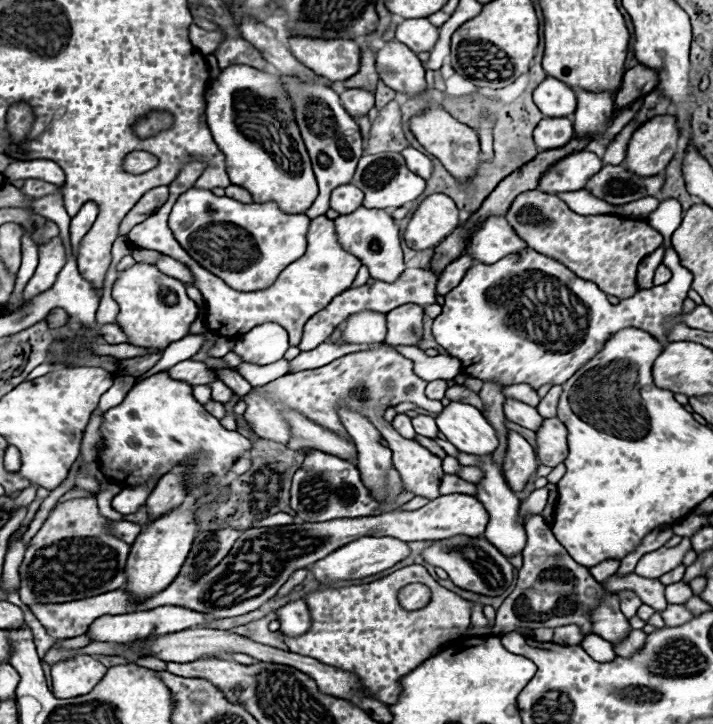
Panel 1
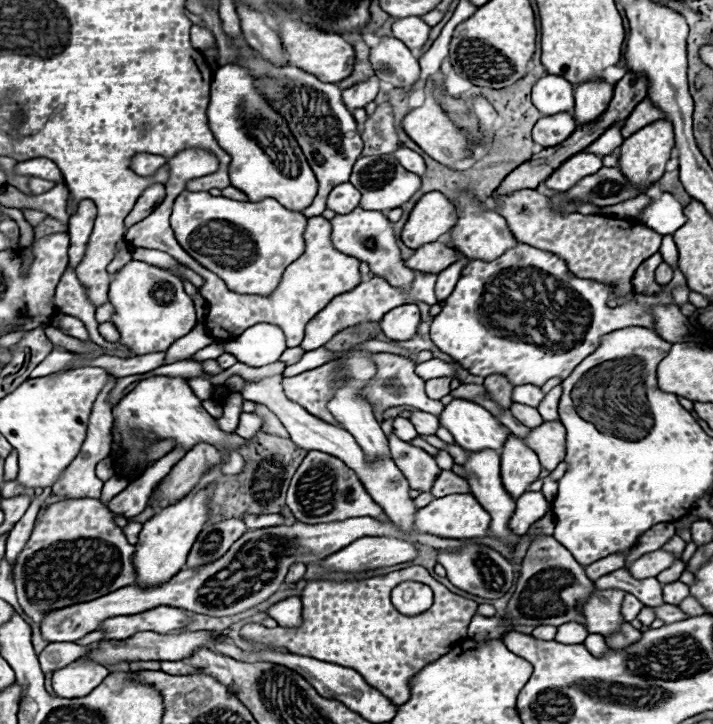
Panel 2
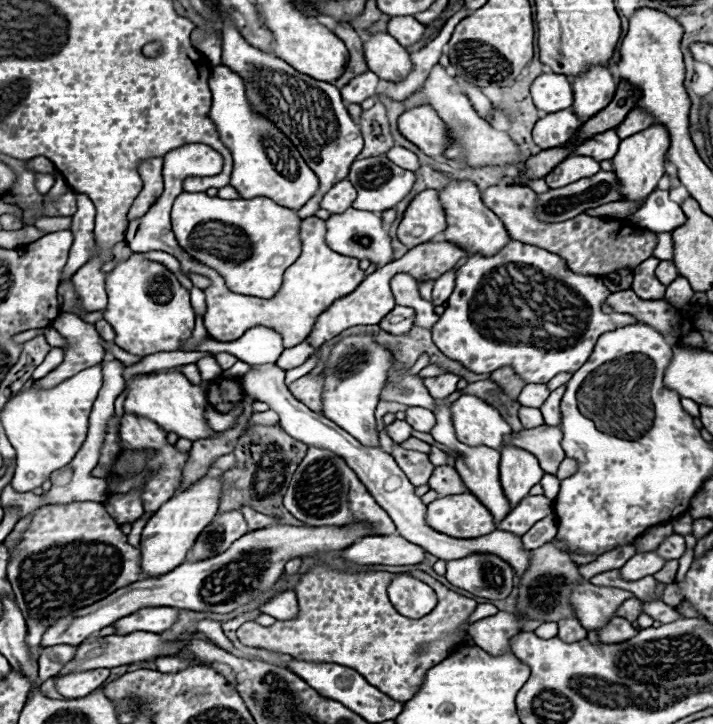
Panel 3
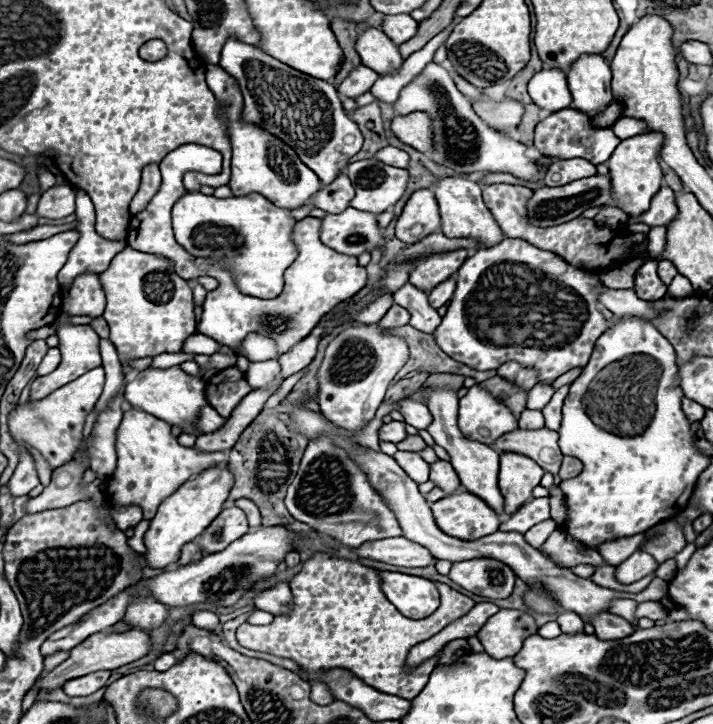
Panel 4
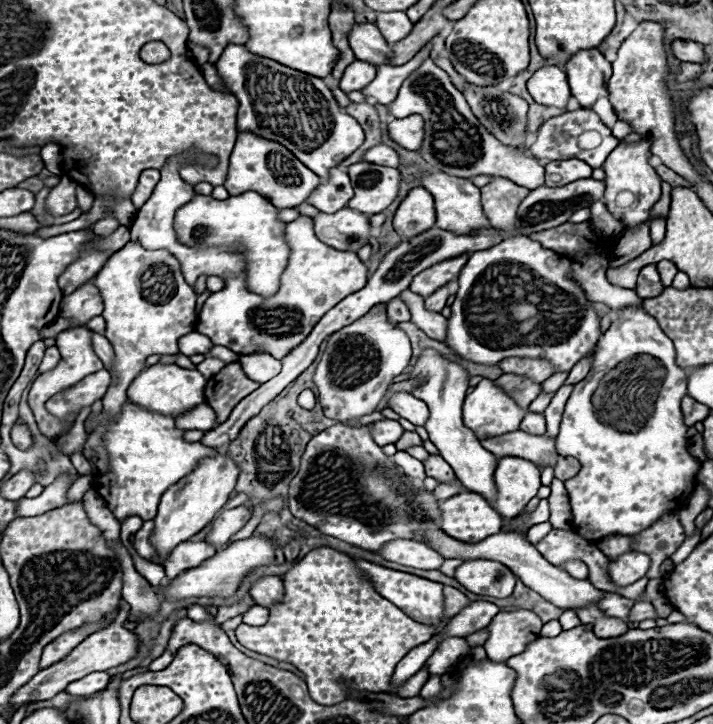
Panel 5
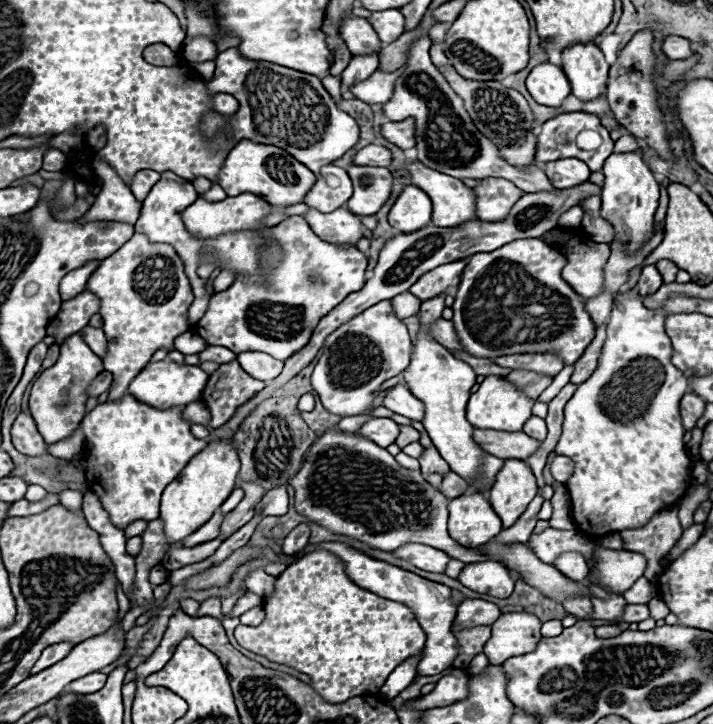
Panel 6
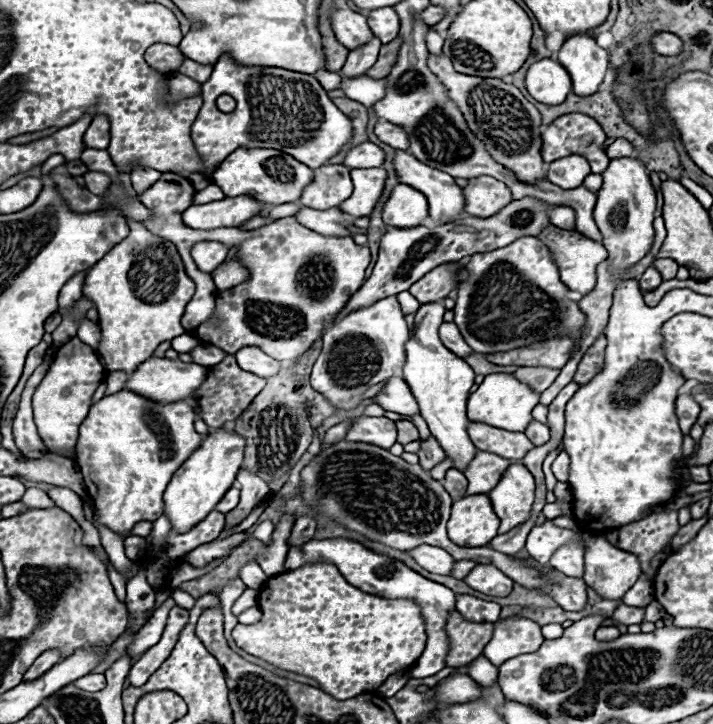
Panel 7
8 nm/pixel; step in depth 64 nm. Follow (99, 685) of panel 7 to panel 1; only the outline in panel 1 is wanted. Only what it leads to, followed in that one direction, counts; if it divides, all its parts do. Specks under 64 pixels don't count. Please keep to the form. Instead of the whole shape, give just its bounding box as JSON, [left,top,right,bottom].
[52,654,108,698]

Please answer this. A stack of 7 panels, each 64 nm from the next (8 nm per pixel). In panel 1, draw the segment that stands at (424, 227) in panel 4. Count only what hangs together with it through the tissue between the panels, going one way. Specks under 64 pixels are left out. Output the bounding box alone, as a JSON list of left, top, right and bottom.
[404,194,458,250]

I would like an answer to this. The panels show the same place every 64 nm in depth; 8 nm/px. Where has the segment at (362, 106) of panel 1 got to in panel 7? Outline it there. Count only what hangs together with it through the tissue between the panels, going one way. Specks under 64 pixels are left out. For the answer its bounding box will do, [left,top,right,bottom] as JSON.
[342,36,382,76]

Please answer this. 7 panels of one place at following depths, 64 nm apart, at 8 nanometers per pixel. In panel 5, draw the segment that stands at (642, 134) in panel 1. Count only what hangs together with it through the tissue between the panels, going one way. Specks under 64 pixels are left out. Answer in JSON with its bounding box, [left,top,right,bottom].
[604,140,660,228]

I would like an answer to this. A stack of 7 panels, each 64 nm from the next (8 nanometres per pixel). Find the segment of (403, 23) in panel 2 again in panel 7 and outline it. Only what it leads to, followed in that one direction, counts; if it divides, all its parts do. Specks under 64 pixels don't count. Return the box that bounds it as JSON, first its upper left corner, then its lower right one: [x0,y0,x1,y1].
[368,8,400,44]

